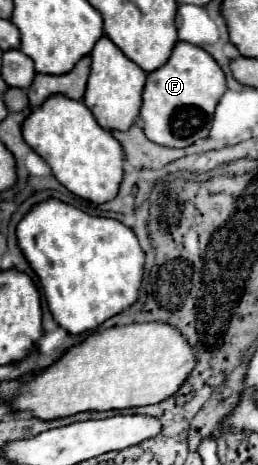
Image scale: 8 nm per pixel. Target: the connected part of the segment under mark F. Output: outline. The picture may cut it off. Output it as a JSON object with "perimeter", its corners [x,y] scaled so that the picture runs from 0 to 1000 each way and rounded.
{"perimeter":[[[690,88],[651,135],[574,161],[543,234],[566,295],[612,312],[674,320],[705,320],[767,299],[798,299],[829,234],[868,200],[876,166],[853,140],[791,105],[760,105],[760,97],[713,97],[713,88]]]}

